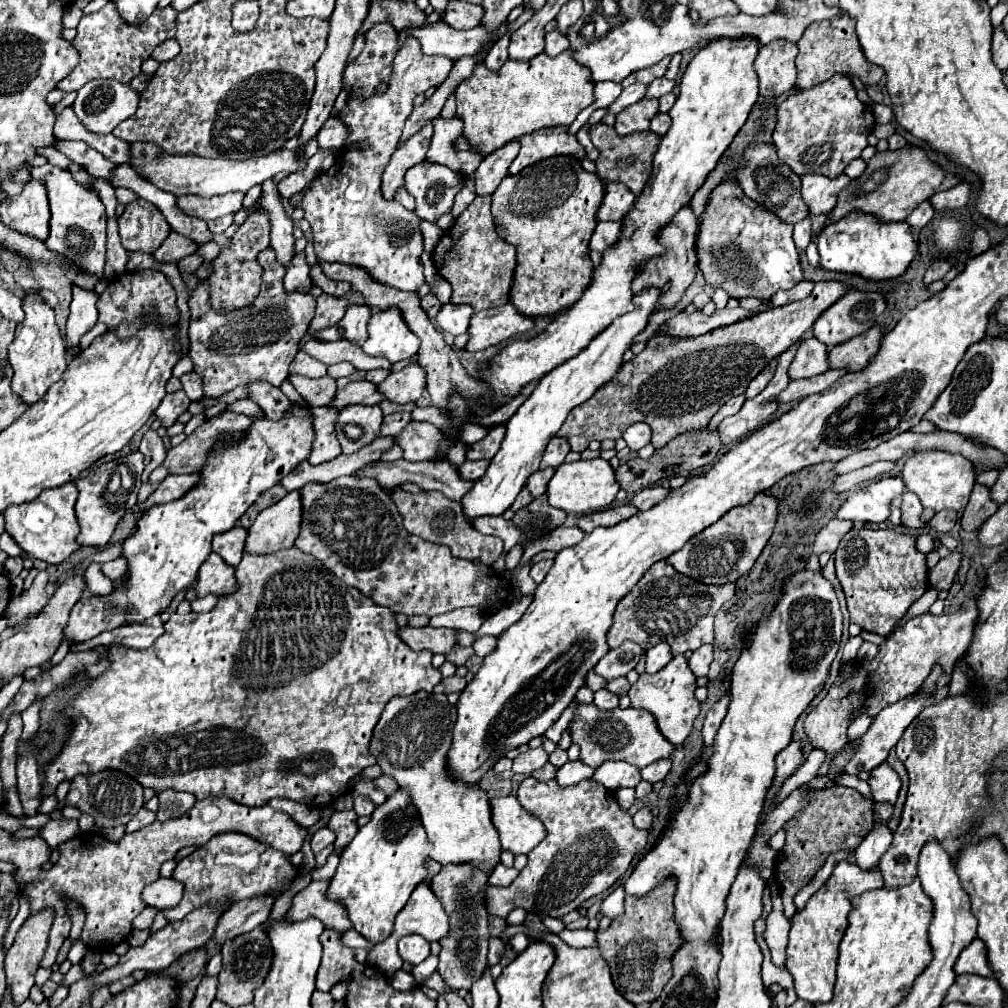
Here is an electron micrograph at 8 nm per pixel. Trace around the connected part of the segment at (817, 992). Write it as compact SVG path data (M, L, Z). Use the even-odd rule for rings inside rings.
M848 859L838 861L830 879L808 899L802 911L796 911L790 929L790 939L786 947L786 969L794 977L796 995L810 1003L824 1003L832 999L832 987L836 979L836 959L838 959L838 943L848 927L848 913L852 911L852 903L848 895L860 895L872 889L880 889L884 885L878 869L864 871L850 863Z

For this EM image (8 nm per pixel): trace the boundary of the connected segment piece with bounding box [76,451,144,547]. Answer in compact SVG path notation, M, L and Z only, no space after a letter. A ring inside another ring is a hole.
M140 451L130 453L130 487L122 487L116 493L108 493L108 483L112 479L114 471L118 471L116 463L102 463L94 471L90 471L86 477L80 477L76 481L76 487L78 487L76 517L78 517L78 525L80 525L80 533L76 535L76 543L80 547L104 547L104 545L108 545L108 541L110 541L118 521L122 519L122 515L128 509L132 509L132 505L136 505L136 495L140 489L140 477L144 471L144 455Z

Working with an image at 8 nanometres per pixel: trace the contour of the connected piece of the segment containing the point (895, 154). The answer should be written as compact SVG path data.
M902 147L898 151L882 151L882 153L876 153L868 161L866 171L858 179L852 179L852 183L848 187L844 187L844 191L840 191L838 203L828 213L824 227L830 223L836 223L838 219L844 219L846 215L850 215L854 211L874 215L882 223L904 221L906 215L912 213L922 201L930 199L938 191L946 191L950 187L954 187L956 183L960 183L960 179L942 171L918 147Z

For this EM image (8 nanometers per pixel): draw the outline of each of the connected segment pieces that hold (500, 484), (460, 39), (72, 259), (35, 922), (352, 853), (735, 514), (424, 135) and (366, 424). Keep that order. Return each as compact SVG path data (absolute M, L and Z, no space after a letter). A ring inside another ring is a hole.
M644 289L640 295L636 295L632 299L634 311L618 317L610 327L606 327L598 337L594 337L584 351L580 351L576 357L558 365L556 369L552 369L550 373L546 373L540 379L538 387L528 397L528 401L506 423L504 441L502 441L498 453L492 457L486 473L472 485L468 495L464 495L462 511L464 511L464 517L468 519L468 523L472 523L474 519L484 517L484 515L502 515L504 511L508 511L512 507L518 493L526 485L528 477L538 469L548 441L558 433L558 429L566 421L568 413L576 405L584 403L588 397L592 397L592 393L596 393L598 387L608 383L608 379L612 375L616 375L616 371L622 365L624 351L630 349L634 335L638 335L644 329L648 315L652 313L652 303L656 303L658 297L660 297L660 291Z
M444 21L424 23L422 27L406 27L398 33L398 47L404 45L408 37L414 37L420 43L424 55L444 55L452 61L464 55L476 55L484 47L484 27L474 27L468 31L456 31Z
M42 165L32 169L32 179L42 179L50 199L50 235L44 241L50 251L64 255L64 259L80 273L92 277L104 277L106 263L106 211L100 197L94 191L84 189L74 181L70 171L56 165Z
M40 911L38 915L28 917L20 927L14 945L6 953L6 989L16 1007L28 999L28 993L34 985L34 973L48 945L50 925L52 911Z
M394 791L374 809L370 821L358 829L352 843L342 851L340 865L330 881L328 897L344 903L354 929L372 943L382 943L390 937L396 915L404 909L412 891L428 879L426 861L432 845L416 813L408 791Z
M760 493L746 507L734 507L720 521L704 529L700 535L692 537L678 553L670 555L666 561L682 575L698 579L706 585L736 583L736 579L752 569L760 557L764 545L768 543L778 515L778 499L768 493Z
M428 121L418 133L402 141L398 149L392 153L382 177L382 193L386 199L392 199L396 189L404 185L406 171L416 163L424 161L432 135L434 135L434 127L432 127L432 121Z
M352 405L352 407L344 407L344 411L340 411L340 415L336 417L336 437L342 445L342 453L344 455L352 455L358 449L362 449L364 445L372 443L380 431L382 425L382 411L378 405ZM344 425L358 425L362 429L362 435L352 441L346 437L344 433Z

